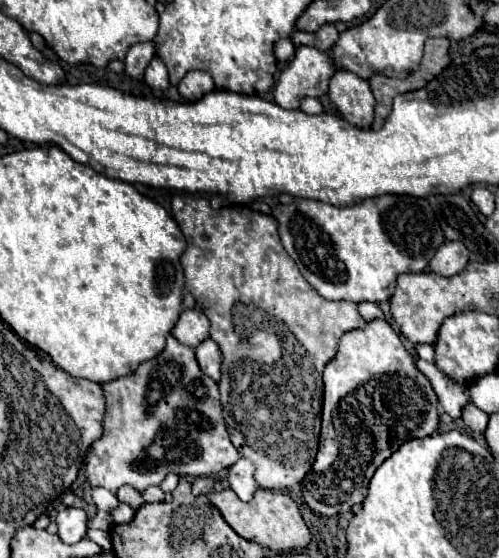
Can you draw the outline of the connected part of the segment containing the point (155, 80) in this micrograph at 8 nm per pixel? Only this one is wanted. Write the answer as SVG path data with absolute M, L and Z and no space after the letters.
M154 57L150 63L148 63L148 67L146 67L146 73L144 73L144 81L146 81L146 85L150 87L150 89L154 89L154 91L164 91L164 89L168 89L168 71L166 71L166 65L158 59L158 57Z

